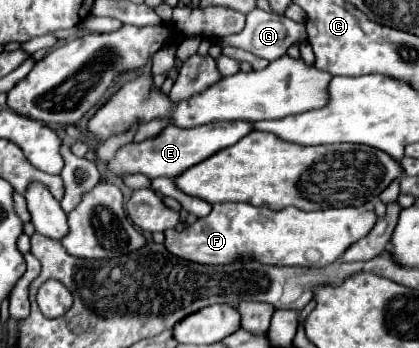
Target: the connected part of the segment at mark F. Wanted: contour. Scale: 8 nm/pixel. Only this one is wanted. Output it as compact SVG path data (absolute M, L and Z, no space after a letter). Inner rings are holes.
M215 203L213 211L203 217L195 219L191 227L183 231L169 229L165 231L165 247L187 261L203 263L203 265L227 265L237 261L237 257L253 257L255 261L267 263L267 265L303 265L303 267L325 267L339 259L345 249L349 249L353 243L357 243L361 237L367 237L373 225L377 223L375 211L363 211L353 207L341 207L341 209L325 209L325 211L301 211L295 207L285 207L281 211L271 211L267 207L253 207L249 203Z

